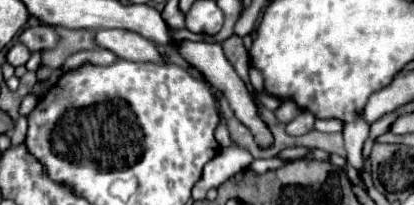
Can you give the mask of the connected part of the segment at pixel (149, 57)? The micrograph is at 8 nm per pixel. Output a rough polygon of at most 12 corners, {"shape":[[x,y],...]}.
{"shape":[[101,29],[95,43],[119,59],[161,63],[157,45],[133,31]]}

